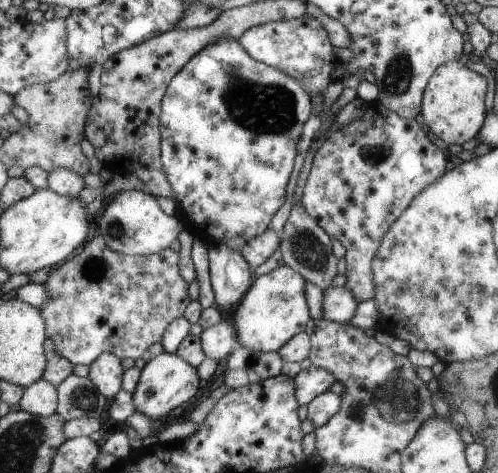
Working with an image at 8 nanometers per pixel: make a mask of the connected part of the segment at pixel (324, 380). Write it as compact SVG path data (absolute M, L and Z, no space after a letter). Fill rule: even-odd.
M310 365L307 369L301 369L293 379L295 385L295 398L299 406L308 405L315 396L329 390L335 382L335 376L323 368Z

